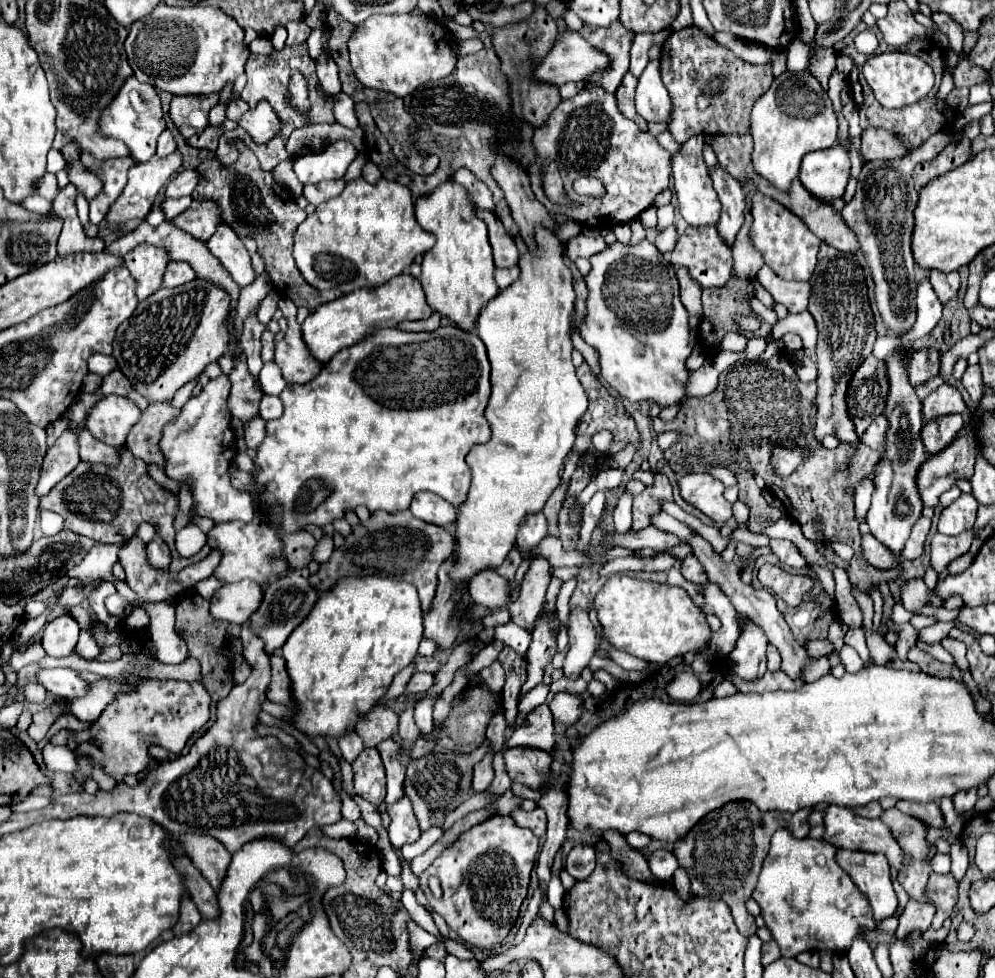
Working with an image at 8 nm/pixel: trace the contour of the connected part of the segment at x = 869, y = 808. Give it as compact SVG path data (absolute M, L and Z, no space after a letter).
M870 802L870 804L866 804L866 806L854 808L854 812L856 812L858 816L864 816L864 818L880 818L882 806L880 806L878 802Z

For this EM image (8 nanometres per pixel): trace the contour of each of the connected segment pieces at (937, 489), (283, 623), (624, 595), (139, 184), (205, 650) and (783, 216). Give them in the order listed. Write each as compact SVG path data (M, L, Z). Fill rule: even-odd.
M968 420L968 424L962 428L962 432L958 434L958 438L946 448L942 450L940 454L936 456L928 456L928 460L922 464L920 472L918 472L918 478L916 478L916 484L918 484L918 492L922 496L922 502L926 506L936 506L938 504L938 498L942 492L946 492L948 488L952 488L956 484L956 480L960 476L964 476L964 480L970 480L972 474L974 474L974 460L976 460L976 450L978 450L978 442L976 442L976 434L974 434L974 428L976 428L976 422Z
M308 568L290 570L286 576L264 586L264 598L258 610L250 616L250 630L254 630L254 634L258 634L258 638L264 640L266 654L274 654L274 650L284 646L288 636L302 624L302 620L310 614L314 602L318 600L318 590L310 586L308 578Z
M614 574L596 594L594 608L608 644L646 662L668 662L674 656L700 650L712 636L704 612L690 600L684 588L672 584Z
M172 152L170 156L166 158L158 158L158 156L152 156L148 162L144 164L136 164L128 170L128 182L126 182L126 188L122 190L122 194L118 196L118 200L110 206L108 214L106 214L106 222L110 226L122 226L126 224L128 220L144 220L146 214L150 212L158 192L162 190L162 186L166 186L166 182L172 178L172 174L182 166L182 156L178 152Z
M186 592L182 600L176 602L176 630L184 632L184 640L188 642L188 650L190 656L200 660L202 666L202 678L204 678L204 686L206 690L210 690L210 696L214 702L220 702L222 698L226 698L226 694L232 690L234 686L234 678L232 678L232 666L230 660L220 656L220 646L224 646L226 642L226 628L228 622L216 622L210 616L210 604L208 600L204 600L198 592Z
M756 192L750 206L752 214L752 228L750 228L750 242L762 254L764 264L770 266L778 276L786 280L808 280L816 266L816 254L820 248L820 238L810 234L808 226L786 206L766 198L764 194Z

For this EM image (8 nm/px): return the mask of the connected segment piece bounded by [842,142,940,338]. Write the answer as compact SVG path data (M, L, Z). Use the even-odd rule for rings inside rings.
M926 142L912 154L898 160L864 162L858 176L856 196L842 208L842 218L846 220L846 226L850 226L850 230L856 234L860 254L870 266L880 316L886 328L898 338L908 334L916 322L916 280L910 236L914 228L912 212L918 202L918 192L912 182L912 170L918 162L930 160L938 152L940 148L928 148Z

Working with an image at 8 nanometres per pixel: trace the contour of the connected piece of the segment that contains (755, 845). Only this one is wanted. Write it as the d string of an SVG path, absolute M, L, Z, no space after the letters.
M736 802L726 804L708 816L704 816L686 838L676 842L674 854L678 858L678 864L688 872L688 878L692 882L692 892L700 898L718 898L728 904L734 922L744 936L756 934L758 926L754 922L754 916L746 910L746 900L752 896L762 862L768 854L770 838L778 828L786 828L794 834L794 838L806 838L810 832L808 816L810 808L798 810L796 814L782 814L782 812L760 812L750 802Z

